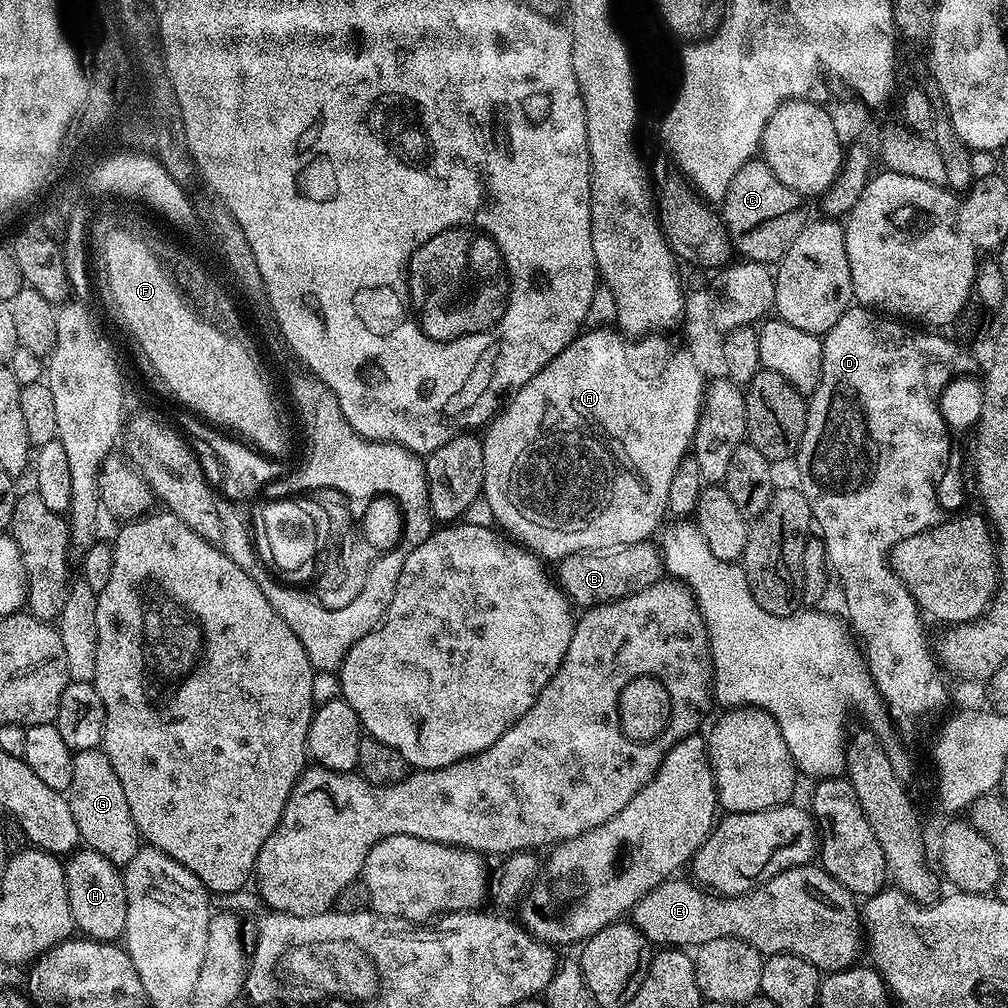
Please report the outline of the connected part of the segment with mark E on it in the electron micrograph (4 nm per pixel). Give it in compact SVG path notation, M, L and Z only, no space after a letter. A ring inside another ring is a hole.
M819 863L782 870L743 896L709 894L680 879L662 881L632 907L631 923L653 945L699 946L714 938L734 938L746 941L765 957L791 952L824 974L851 968L860 952L862 956L862 916L857 901Z

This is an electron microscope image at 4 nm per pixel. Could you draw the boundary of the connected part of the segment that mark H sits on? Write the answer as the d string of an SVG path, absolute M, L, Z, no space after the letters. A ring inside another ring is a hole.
M87 846L71 853L64 864L64 877L70 898L72 923L89 940L116 942L125 935L127 920L126 886L117 865Z

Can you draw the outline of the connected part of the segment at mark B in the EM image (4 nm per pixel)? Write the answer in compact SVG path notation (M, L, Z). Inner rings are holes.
M648 540L599 552L575 552L559 561L557 568L560 569L554 572L554 576L560 589L580 610L597 608L599 604L609 604L630 594L638 594L654 586L665 575L664 561L658 555L657 545Z

